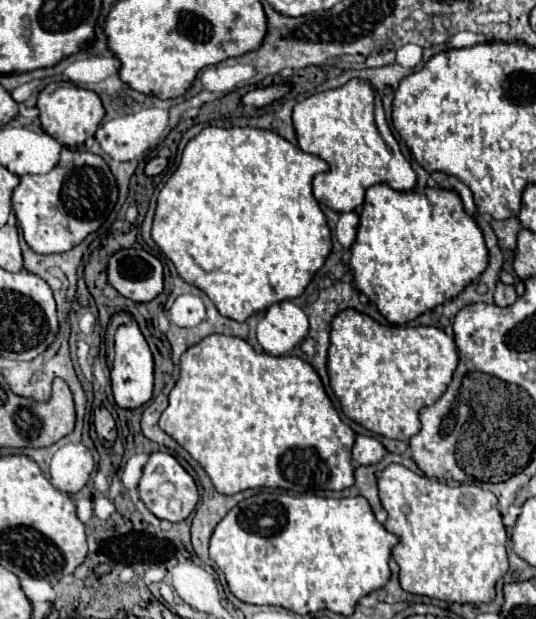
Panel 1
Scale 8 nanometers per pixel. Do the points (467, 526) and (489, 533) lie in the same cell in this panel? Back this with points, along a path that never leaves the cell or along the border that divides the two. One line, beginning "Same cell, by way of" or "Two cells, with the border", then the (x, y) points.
Same cell, by way of (486, 526)

